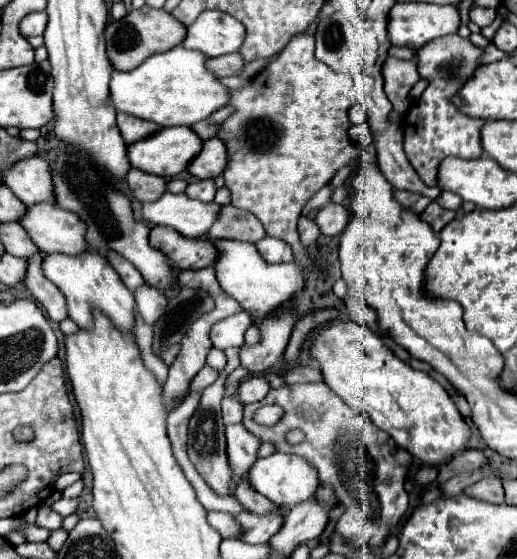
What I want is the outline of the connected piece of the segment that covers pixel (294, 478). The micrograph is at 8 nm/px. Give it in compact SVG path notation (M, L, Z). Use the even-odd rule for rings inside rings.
M275 453L269 457L257 459L249 471L249 481L255 491L265 495L275 505L285 505L285 507L293 507L293 505L313 497L315 489L319 485L317 471L309 465L309 461L305 461L305 457L297 457L297 455L289 455L289 453Z

